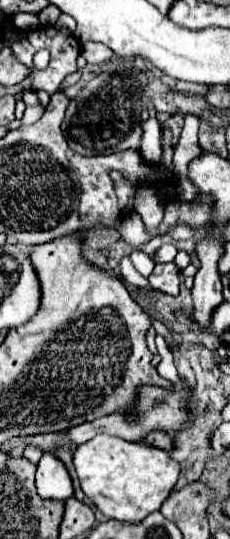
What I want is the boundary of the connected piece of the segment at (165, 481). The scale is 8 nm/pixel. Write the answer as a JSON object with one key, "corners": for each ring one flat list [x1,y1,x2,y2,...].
{"corners":[[99,434,99,436,91,438,89,442,81,444,73,452,73,466,77,470,81,490,85,492,85,496,107,518,115,518,115,520,121,520,121,522,141,522,147,514,159,510,163,500,169,496,171,488,175,486,175,482,179,478,179,464,165,450,155,448,155,446,147,446,143,442,129,442,129,440,123,440,123,438,109,436,109,434]]}

